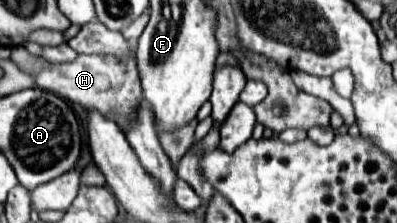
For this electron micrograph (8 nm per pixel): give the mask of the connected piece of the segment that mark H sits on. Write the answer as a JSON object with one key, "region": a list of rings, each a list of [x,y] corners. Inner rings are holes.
{"region":[[[79,54],[73,62],[49,64],[39,74],[35,74],[35,86],[47,92],[53,92],[61,98],[81,104],[83,108],[95,108],[115,120],[123,130],[127,126],[127,118],[141,104],[141,84],[137,76],[135,56],[117,58],[105,54]]]}

